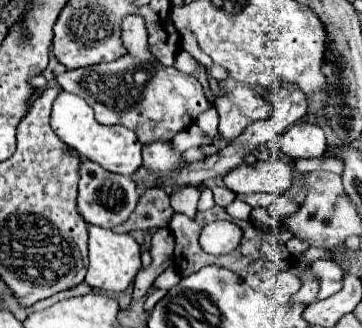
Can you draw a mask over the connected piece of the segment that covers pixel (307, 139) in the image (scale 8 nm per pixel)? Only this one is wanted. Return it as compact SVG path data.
M297 122L281 134L281 152L289 158L317 158L325 148L327 140L319 124Z

